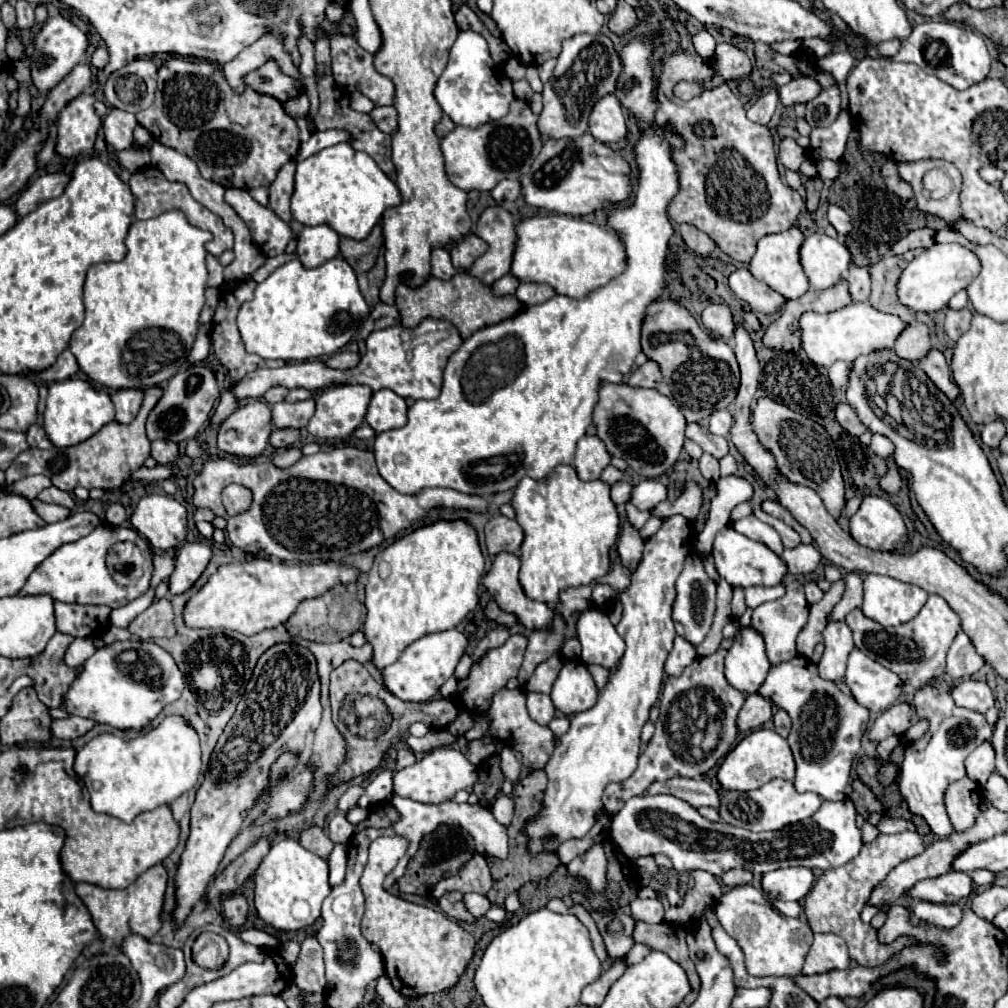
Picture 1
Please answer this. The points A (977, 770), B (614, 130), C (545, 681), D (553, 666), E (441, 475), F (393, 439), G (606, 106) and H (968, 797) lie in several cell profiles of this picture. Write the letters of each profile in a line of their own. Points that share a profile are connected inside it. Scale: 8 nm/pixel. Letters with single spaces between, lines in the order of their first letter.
A
B G
C D
E F
H

